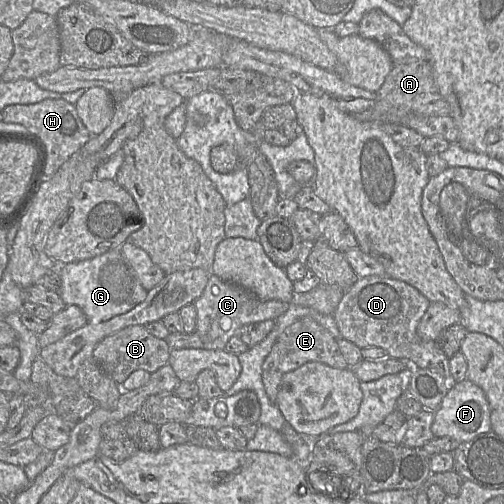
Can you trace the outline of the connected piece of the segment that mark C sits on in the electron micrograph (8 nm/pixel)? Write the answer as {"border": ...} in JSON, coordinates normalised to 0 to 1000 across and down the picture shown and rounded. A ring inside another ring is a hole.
{"border":[[[417,544],[401,583],[383,599],[391,637],[387,659],[411,694],[444,694],[454,673],[480,647],[526,635],[546,635],[563,623],[575,601],[552,595],[516,595],[484,571]]]}

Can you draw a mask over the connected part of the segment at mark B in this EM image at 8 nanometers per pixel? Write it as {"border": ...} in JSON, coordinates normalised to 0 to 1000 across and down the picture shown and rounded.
{"border":[[[264,645],[202,673],[187,690],[185,710],[204,738],[240,766],[270,734],[288,734],[300,742],[329,724],[337,694],[327,673],[304,667],[284,645]]]}

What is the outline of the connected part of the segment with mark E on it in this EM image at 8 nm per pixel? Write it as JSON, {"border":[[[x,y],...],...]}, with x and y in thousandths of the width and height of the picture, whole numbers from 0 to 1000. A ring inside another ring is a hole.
{"border":[[[615,629],[587,635],[550,671],[520,724],[520,756],[532,788],[548,798],[560,746],[611,718],[635,718],[669,732],[690,726],[669,681],[669,671],[649,651]]]}

